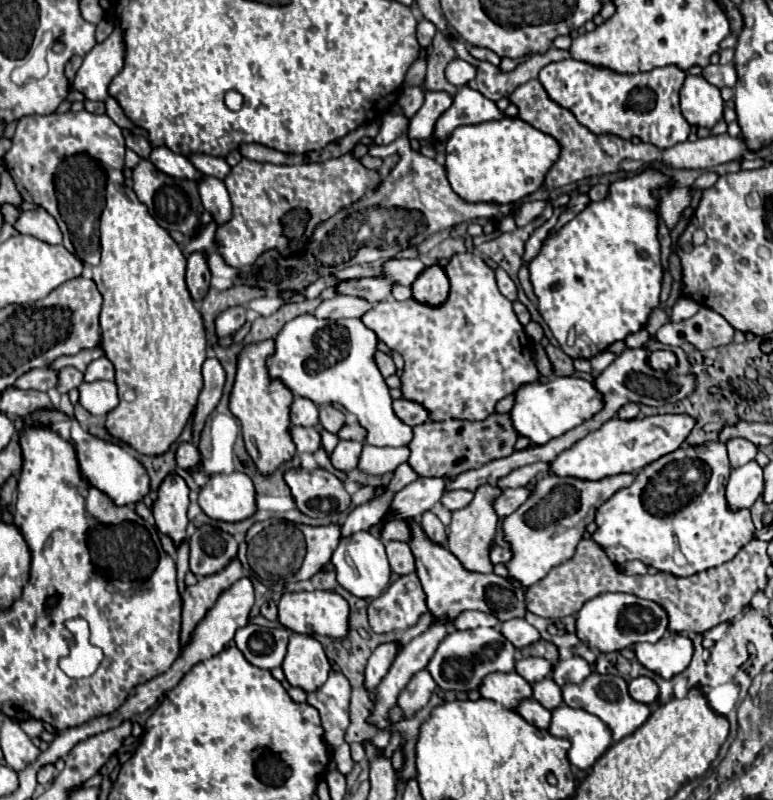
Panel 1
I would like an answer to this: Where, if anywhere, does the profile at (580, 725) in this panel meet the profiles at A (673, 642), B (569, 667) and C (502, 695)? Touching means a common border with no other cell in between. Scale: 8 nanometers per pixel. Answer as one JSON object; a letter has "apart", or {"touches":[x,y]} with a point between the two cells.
{"A":"apart","B":"apart","C":"apart"}

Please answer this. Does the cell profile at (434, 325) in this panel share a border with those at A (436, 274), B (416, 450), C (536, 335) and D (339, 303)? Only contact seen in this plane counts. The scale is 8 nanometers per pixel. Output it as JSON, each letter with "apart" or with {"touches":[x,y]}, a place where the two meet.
{"A":{"touches":[447,296]},"B":{"touches":[461,419]},"C":{"touches":[528,336]},"D":{"touches":[367,311]}}

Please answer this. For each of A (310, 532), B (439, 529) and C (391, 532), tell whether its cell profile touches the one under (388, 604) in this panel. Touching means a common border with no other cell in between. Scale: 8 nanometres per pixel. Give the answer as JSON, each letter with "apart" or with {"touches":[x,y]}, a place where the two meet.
{"A":"apart","B":"apart","C":"apart"}

